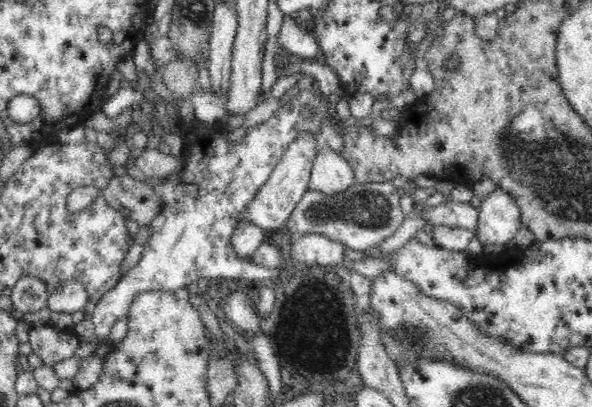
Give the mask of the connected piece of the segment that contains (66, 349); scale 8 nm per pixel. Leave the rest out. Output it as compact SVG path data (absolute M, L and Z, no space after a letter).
M45 325L29 330L29 342L43 364L52 367L60 360L74 356L80 345L71 330Z

